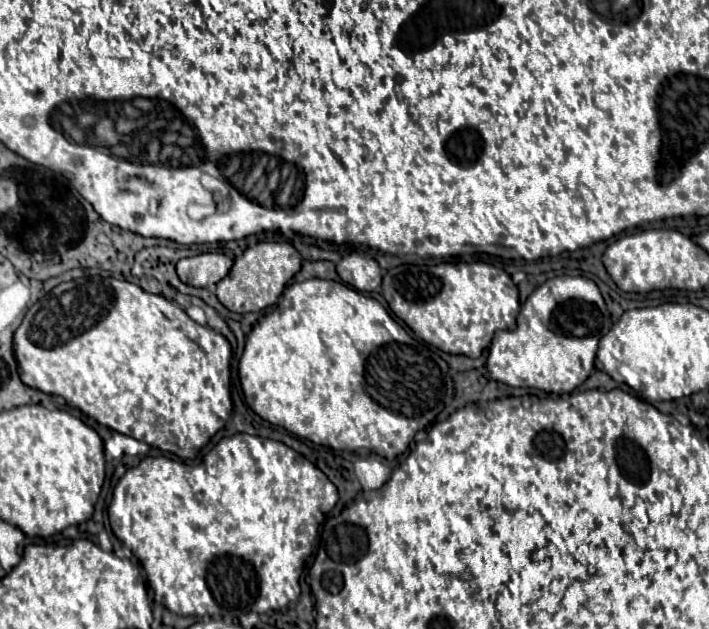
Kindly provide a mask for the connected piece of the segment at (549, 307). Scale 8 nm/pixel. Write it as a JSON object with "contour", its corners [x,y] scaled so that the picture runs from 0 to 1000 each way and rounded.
{"contour":[[[786,439],[763,452],[738,483],[724,528],[701,528],[687,588],[695,604],[769,623],[805,623],[836,591],[842,547],[865,509],[839,448],[822,439]]]}

